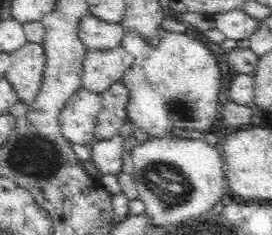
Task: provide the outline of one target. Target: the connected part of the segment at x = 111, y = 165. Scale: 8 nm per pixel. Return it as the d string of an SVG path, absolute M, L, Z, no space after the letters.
M116 133L112 139L97 140L90 150L89 159L94 163L96 169L104 176L116 176L118 172L128 168L122 154L124 138Z

